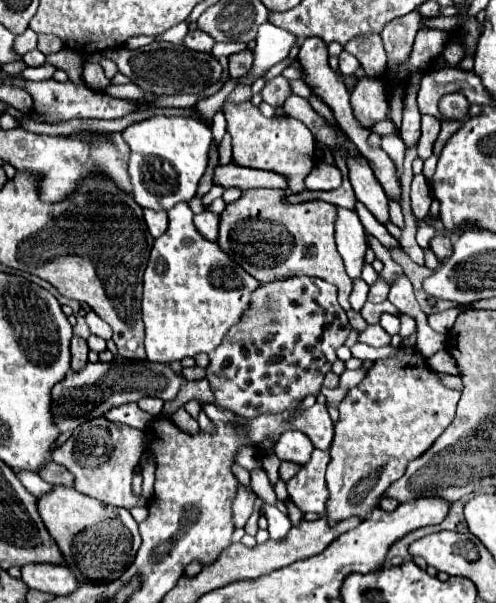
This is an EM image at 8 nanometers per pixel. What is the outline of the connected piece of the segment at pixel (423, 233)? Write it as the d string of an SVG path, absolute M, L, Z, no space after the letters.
M417 220L416 241L423 250L429 250L429 242L435 234L437 230L431 224L427 224L425 220Z

